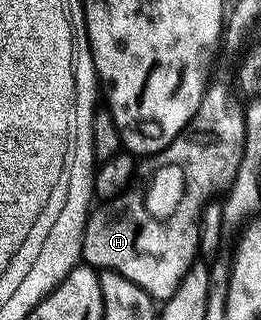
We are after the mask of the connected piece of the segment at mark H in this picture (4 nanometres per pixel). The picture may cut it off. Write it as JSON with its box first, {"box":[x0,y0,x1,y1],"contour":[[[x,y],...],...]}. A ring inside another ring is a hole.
{"box":[82,82,245,301],"contour":[[[213,82],[211,86],[207,88],[204,92],[204,96],[202,97],[202,111],[196,111],[197,117],[200,118],[198,124],[201,124],[204,128],[204,131],[208,131],[208,133],[214,133],[216,137],[218,137],[218,153],[212,153],[210,156],[203,156],[201,162],[194,162],[194,164],[189,164],[188,167],[188,178],[189,185],[188,190],[183,192],[181,195],[181,200],[178,201],[177,208],[174,209],[171,216],[167,219],[156,219],[152,215],[150,215],[144,206],[143,202],[136,201],[136,203],[127,203],[124,200],[124,197],[116,197],[111,200],[112,207],[100,207],[97,206],[95,210],[93,210],[91,217],[88,218],[88,224],[86,225],[86,233],[84,234],[84,244],[82,245],[82,253],[84,254],[83,262],[87,264],[87,266],[93,269],[103,269],[106,271],[119,271],[122,277],[126,277],[127,279],[132,279],[134,281],[134,285],[138,285],[144,290],[144,292],[153,299],[153,301],[163,301],[165,299],[170,298],[170,296],[174,293],[174,289],[178,289],[178,285],[180,284],[180,279],[182,277],[186,277],[186,273],[190,268],[192,268],[192,264],[197,262],[198,256],[200,254],[200,229],[201,229],[201,211],[204,210],[204,207],[210,202],[213,197],[216,197],[221,191],[221,193],[227,192],[229,188],[231,188],[233,181],[236,180],[236,174],[238,173],[238,165],[240,164],[240,158],[242,157],[242,153],[244,152],[244,116],[245,112],[241,110],[239,106],[232,110],[232,119],[226,115],[226,104],[224,104],[224,97],[226,97],[226,93],[229,91],[229,88],[225,86],[225,84],[220,84]]]}

